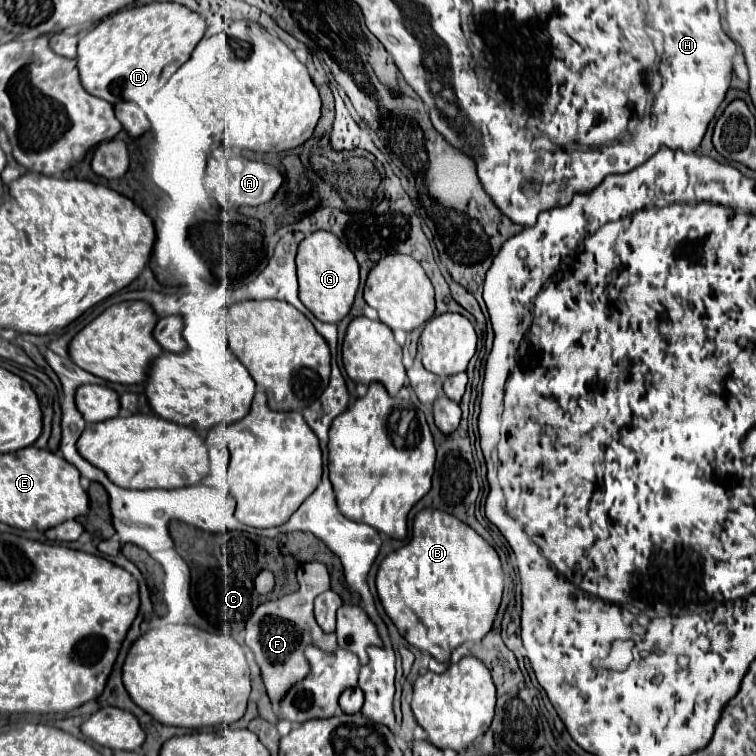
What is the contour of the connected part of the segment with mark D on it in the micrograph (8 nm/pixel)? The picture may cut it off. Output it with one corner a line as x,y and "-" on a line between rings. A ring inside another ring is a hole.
153,2
119,10
79,40
81,84
89,94
111,104
133,100
145,106
145,102
191,58
205,28
205,20
197,12
173,2

